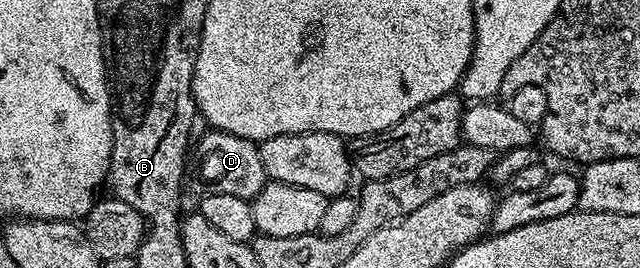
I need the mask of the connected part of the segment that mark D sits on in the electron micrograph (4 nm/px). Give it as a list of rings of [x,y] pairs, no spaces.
[[[206,131],[201,141],[194,143],[187,160],[187,172],[194,176],[205,192],[235,194],[235,198],[253,201],[267,183],[258,145],[247,138],[239,138],[230,132]]]

